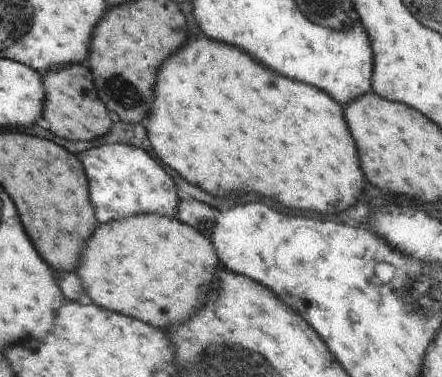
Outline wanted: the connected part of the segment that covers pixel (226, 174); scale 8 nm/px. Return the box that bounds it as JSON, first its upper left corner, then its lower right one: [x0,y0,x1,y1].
[145,35,366,213]

